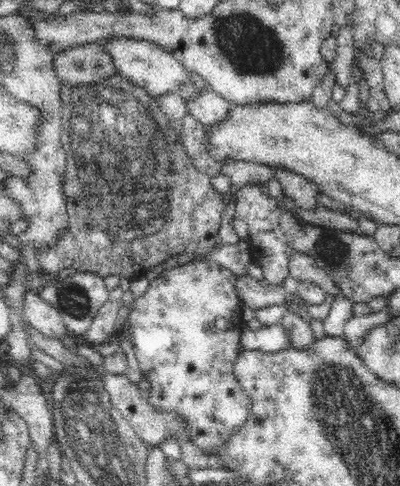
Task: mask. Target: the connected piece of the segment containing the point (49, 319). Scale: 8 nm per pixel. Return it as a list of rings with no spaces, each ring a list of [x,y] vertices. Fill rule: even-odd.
[[[28,291],[23,296],[23,318],[42,334],[58,339],[68,334],[59,312],[38,293]]]

